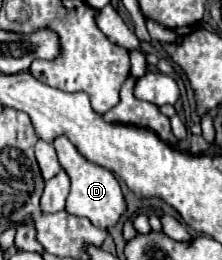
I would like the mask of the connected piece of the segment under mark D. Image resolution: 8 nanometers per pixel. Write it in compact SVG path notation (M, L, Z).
M64 136L54 140L54 148L56 148L56 154L58 154L58 160L60 160L62 168L68 172L68 176L72 180L72 190L70 190L70 196L66 200L66 210L70 214L74 214L74 216L90 218L90 222L94 226L102 228L102 230L112 228L126 212L126 198L122 194L122 188L120 188L116 176L110 170L106 170L106 168L102 168L98 164L88 162L76 150L76 146L68 138L64 138Z

